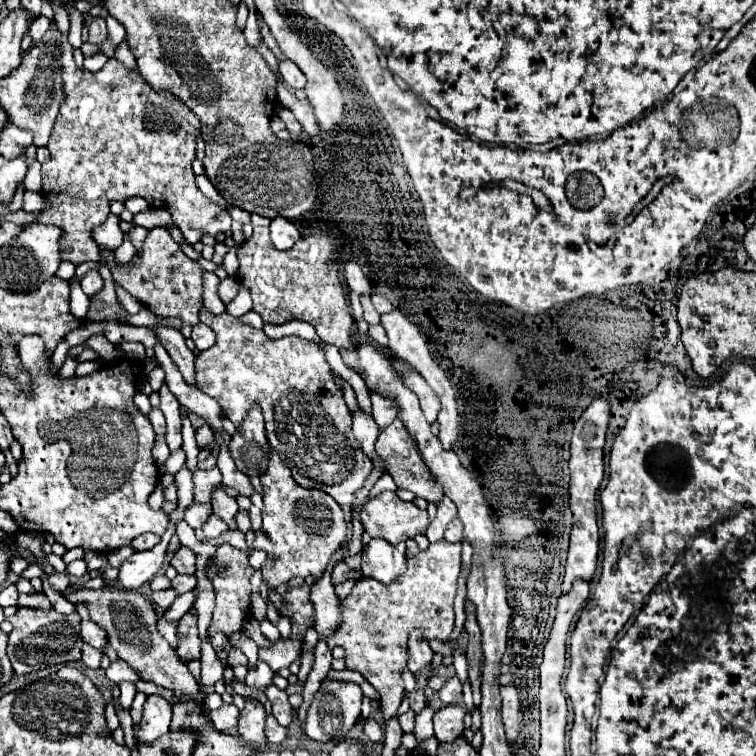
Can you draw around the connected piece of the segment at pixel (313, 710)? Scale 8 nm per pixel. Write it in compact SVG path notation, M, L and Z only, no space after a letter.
M325 680L321 684L319 692L315 694L309 710L307 710L305 734L313 740L319 740L319 742L329 742L329 740L343 738L361 714L361 700L363 700L363 692L357 684L343 682L343 680Z

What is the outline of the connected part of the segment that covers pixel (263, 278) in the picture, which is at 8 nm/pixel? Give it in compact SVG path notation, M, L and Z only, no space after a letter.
M253 228L253 236L237 250L239 258L239 276L241 282L251 290L253 296L253 310L263 316L265 322L273 324L283 324L289 320L303 320L309 322L319 338L323 342L335 344L337 348L353 348L351 344L351 326L353 326L353 316L347 308L347 294L343 292L343 280L341 280L341 266L343 260L339 258L341 252L337 252L337 238L325 230L317 228L309 236L301 236L293 248L289 250L277 250L269 238L269 228Z

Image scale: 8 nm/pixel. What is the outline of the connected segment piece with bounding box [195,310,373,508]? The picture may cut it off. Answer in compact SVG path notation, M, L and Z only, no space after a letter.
M201 310L199 320L217 334L217 342L195 358L199 390L215 398L235 426L247 416L251 404L261 404L267 440L281 454L297 484L325 490L343 508L349 508L355 492L373 472L373 462L361 452L351 432L351 412L333 382L323 350L299 336L271 340L263 330L247 326L227 312L213 316Z

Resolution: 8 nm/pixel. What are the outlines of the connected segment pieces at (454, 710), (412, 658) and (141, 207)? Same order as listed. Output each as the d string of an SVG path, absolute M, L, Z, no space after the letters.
M443 706L435 712L435 738L443 742L453 742L463 734L463 718L467 710L463 706Z
M413 630L409 636L409 664L407 668L413 674L419 674L425 666L429 666L433 660L433 650L427 644L423 630Z
M131 197L126 200L125 207L132 213L137 214L149 208L149 204L141 197Z

